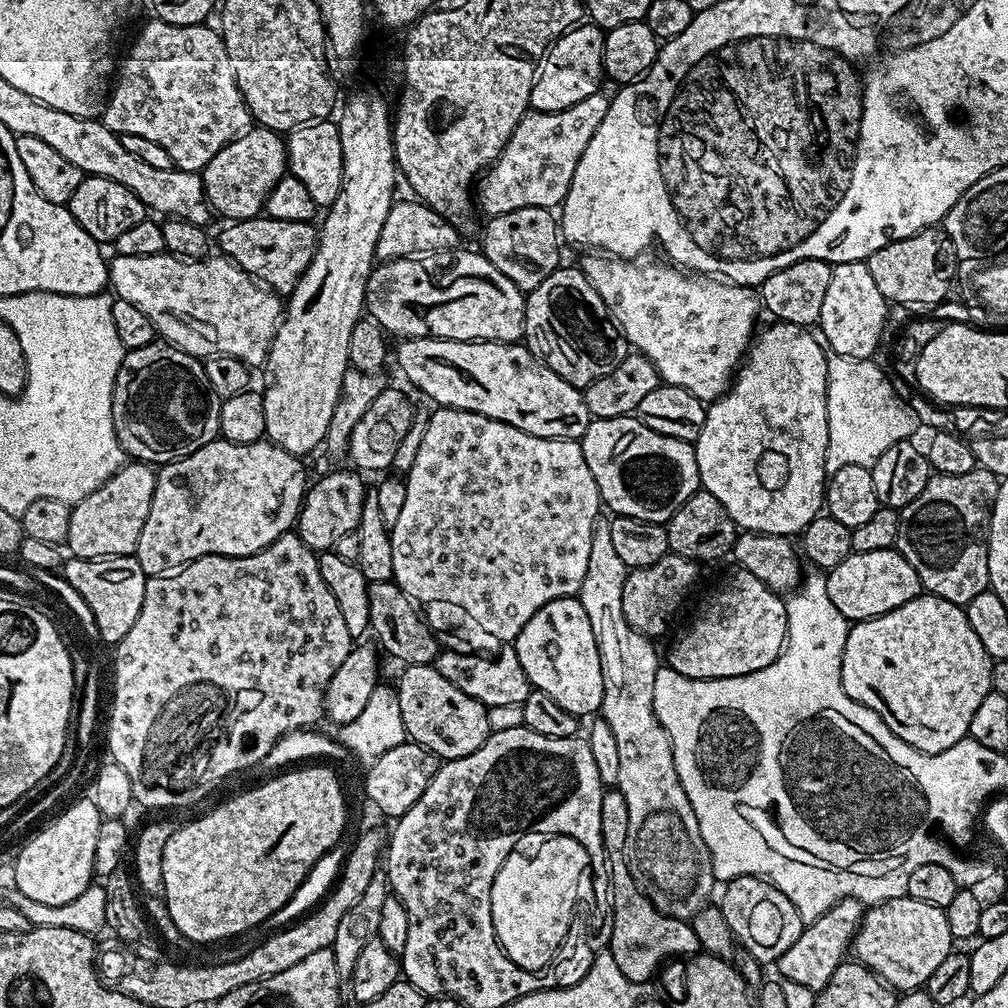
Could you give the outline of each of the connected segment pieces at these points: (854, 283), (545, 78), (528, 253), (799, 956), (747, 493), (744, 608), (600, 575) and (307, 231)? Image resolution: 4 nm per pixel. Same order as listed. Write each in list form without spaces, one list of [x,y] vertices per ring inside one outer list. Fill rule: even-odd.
[[[855,260],[835,265],[830,274],[830,286],[826,289],[826,299],[822,301],[822,314],[818,321],[818,328],[824,331],[823,343],[838,356],[863,360],[875,357],[888,311],[890,305],[882,298],[865,261]]]
[[[581,22],[568,29],[552,43],[548,55],[538,68],[536,85],[530,94],[530,105],[537,112],[557,112],[590,98],[590,94],[601,91],[600,80],[604,75],[604,33],[591,22]]]
[[[526,206],[522,210],[510,210],[510,214],[491,217],[487,223],[482,254],[498,266],[498,270],[502,270],[502,274],[506,274],[506,278],[510,278],[510,282],[514,282],[521,292],[527,294],[542,286],[542,282],[546,282],[546,278],[561,267],[562,233],[553,209]]]
[[[851,898],[835,904],[830,910],[826,910],[826,914],[804,927],[802,934],[798,934],[798,942],[794,942],[794,946],[790,946],[786,954],[774,961],[774,968],[781,972],[779,975],[783,979],[808,986],[814,993],[821,992],[826,982],[830,982],[830,974],[834,974],[834,970],[845,963],[865,911],[865,905]]]
[[[772,322],[769,328],[761,327],[755,333],[754,339],[742,361],[737,367],[735,377],[724,395],[707,405],[702,430],[694,442],[696,449],[696,461],[698,462],[698,474],[703,491],[714,494],[722,506],[730,514],[730,518],[736,523],[737,529],[745,532],[761,532],[771,536],[786,536],[789,538],[803,533],[806,525],[815,516],[821,515],[824,508],[824,490],[826,487],[826,450],[828,449],[828,358],[829,353],[825,345],[819,339],[811,336],[807,327],[799,324],[782,324]]]
[[[742,567],[725,582],[704,604],[704,609],[692,620],[692,625],[672,644],[666,656],[667,667],[673,668],[691,680],[721,680],[754,674],[766,666],[770,666],[784,651],[788,639],[788,606],[785,597],[779,592],[767,588],[750,570]]]
[[[597,523],[590,546],[590,562],[586,565],[586,578],[582,578],[578,599],[582,610],[586,610],[590,618],[602,666],[604,693],[599,715],[606,726],[610,726],[610,731],[618,742],[618,782],[615,787],[622,798],[626,798],[626,810],[629,811],[630,822],[633,824],[626,845],[628,873],[632,875],[636,887],[659,912],[665,912],[679,920],[691,921],[703,908],[709,907],[712,887],[717,887],[718,881],[710,850],[706,842],[702,842],[702,830],[698,830],[694,806],[690,806],[690,798],[686,798],[686,790],[682,790],[682,782],[674,766],[672,743],[654,710],[654,678],[657,670],[662,667],[661,657],[660,660],[656,657],[656,648],[652,645],[655,643],[634,630],[630,622],[626,622],[626,614],[622,612],[622,586],[629,571],[626,562],[622,562],[622,557],[614,551],[614,541],[610,539],[607,523]]]
[[[267,214],[223,225],[219,251],[253,280],[277,294],[291,294],[316,253],[318,228],[306,221],[279,221]]]

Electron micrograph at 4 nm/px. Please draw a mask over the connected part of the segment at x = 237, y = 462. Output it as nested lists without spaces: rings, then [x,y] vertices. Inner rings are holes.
[[[217,438],[194,450],[194,454],[167,461],[161,467],[164,469],[156,472],[150,514],[146,514],[146,526],[138,534],[138,566],[147,577],[162,576],[203,556],[249,556],[270,546],[285,532],[293,531],[300,518],[304,493],[310,484],[304,463],[301,457],[282,450],[267,438],[245,444]]]

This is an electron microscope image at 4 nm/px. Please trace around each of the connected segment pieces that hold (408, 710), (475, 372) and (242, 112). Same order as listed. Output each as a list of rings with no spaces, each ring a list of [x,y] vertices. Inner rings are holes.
[[[409,664],[403,671],[394,687],[404,731],[411,743],[429,748],[437,758],[445,761],[474,754],[478,746],[488,741],[488,709],[482,702],[470,698],[470,694],[462,694],[454,682],[446,682],[432,664]]]
[[[418,336],[415,338],[404,338],[399,341],[400,344],[397,346],[395,345],[394,348],[394,364],[396,360],[396,364],[398,367],[401,368],[402,371],[404,371],[404,376],[406,379],[409,380],[410,383],[413,384],[414,387],[417,388],[420,392],[425,392],[426,395],[429,396],[430,399],[433,400],[433,405],[439,406],[441,408],[457,408],[458,410],[470,410],[474,414],[482,414],[486,418],[494,418],[498,422],[506,422],[510,426],[514,426],[518,430],[522,430],[526,434],[534,434],[538,438],[550,438],[551,440],[581,440],[582,437],[586,434],[586,430],[588,429],[588,425],[590,423],[590,417],[588,414],[588,407],[586,406],[586,402],[584,401],[584,393],[581,391],[581,389],[575,388],[573,384],[570,382],[566,382],[564,379],[562,379],[558,374],[554,374],[554,370],[550,370],[547,368],[545,364],[541,364],[537,362],[535,359],[533,359],[533,354],[530,351],[528,347],[526,347],[523,343],[520,342],[513,342],[510,344],[499,344],[496,340],[435,340],[433,336]]]
[[[155,18],[149,20],[150,22],[143,26],[140,34],[133,42],[126,58],[121,59],[113,88],[105,101],[105,108],[101,112],[100,119],[116,135],[137,134],[138,138],[150,138],[150,142],[158,142],[158,146],[162,146],[162,150],[166,150],[166,154],[170,154],[175,167],[187,172],[203,173],[204,167],[210,162],[210,158],[214,158],[214,154],[218,154],[218,150],[222,150],[222,146],[226,146],[230,141],[238,139],[240,135],[248,131],[253,123],[252,113],[248,111],[242,94],[238,90],[234,66],[230,66],[230,54],[226,54],[224,37],[215,27],[212,27],[213,29],[208,28],[207,23],[178,27],[176,24],[166,23],[165,20]]]

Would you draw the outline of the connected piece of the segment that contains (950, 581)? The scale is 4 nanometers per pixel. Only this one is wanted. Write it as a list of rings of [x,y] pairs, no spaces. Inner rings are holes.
[[[976,467],[970,474],[933,474],[926,482],[922,494],[904,508],[899,509],[900,525],[896,551],[900,552],[920,579],[920,587],[929,596],[946,598],[961,606],[970,598],[989,591],[988,582],[988,525],[992,522],[992,507],[998,498],[1000,480],[990,470]]]

